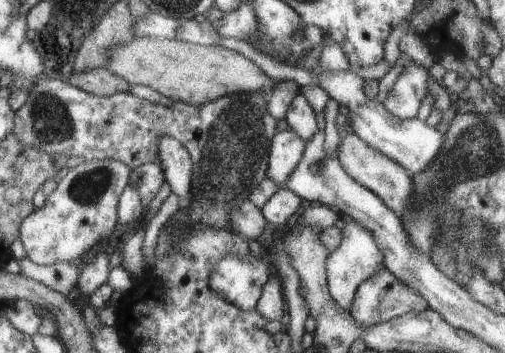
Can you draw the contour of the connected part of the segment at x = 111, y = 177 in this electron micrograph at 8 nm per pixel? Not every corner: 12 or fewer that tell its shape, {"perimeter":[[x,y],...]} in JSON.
{"perimeter":[[131,170],[68,171],[20,225],[28,259],[79,262],[117,227]]}

